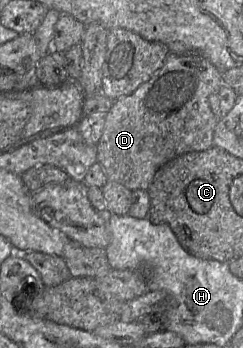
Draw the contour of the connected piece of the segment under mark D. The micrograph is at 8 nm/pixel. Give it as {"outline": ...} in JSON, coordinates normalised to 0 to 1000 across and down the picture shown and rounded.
{"outline":[[[695,149],[675,184],[605,236],[580,241],[539,270],[469,287],[457,310],[432,328],[428,371],[416,397],[399,411],[399,466],[420,477],[444,520],[481,523],[543,552],[556,546],[605,546],[638,497],[691,463],[774,437],[840,434],[868,425],[877,420],[877,388],[901,333],[872,319],[860,302],[860,276],[877,267],[897,267],[914,244],[914,207],[831,158],[815,152],[733,155]]]}

